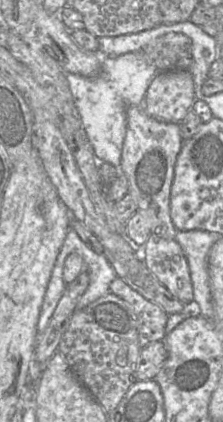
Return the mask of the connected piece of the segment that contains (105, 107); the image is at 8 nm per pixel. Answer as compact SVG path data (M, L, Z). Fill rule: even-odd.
M143 51L131 52L120 56L106 56L95 52L101 62L101 72L96 77L83 77L73 73L65 73L68 85L79 113L84 130L93 147L97 161L112 164L117 174L121 173L121 153L126 135L126 109L128 106L142 106L147 89L158 74L154 65L148 60Z

